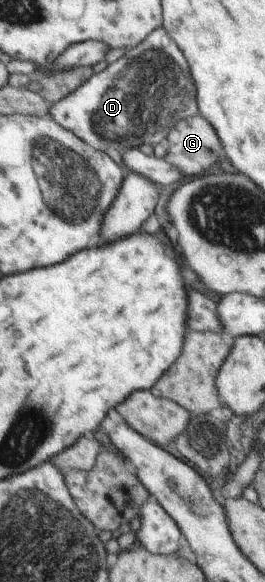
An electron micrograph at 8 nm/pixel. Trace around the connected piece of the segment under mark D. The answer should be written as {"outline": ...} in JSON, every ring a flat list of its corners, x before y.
{"outline":[[158,28,145,38,139,45,128,49,115,63,109,64,100,73,94,73,84,84,73,93,52,104,49,116,61,127,72,131,79,139,98,150,109,146,117,147,120,151,127,148,137,148,141,144,153,147,164,143,166,134,178,121,186,120,198,113,196,106,196,88,194,80,188,72,188,64,174,44,174,40]]}

